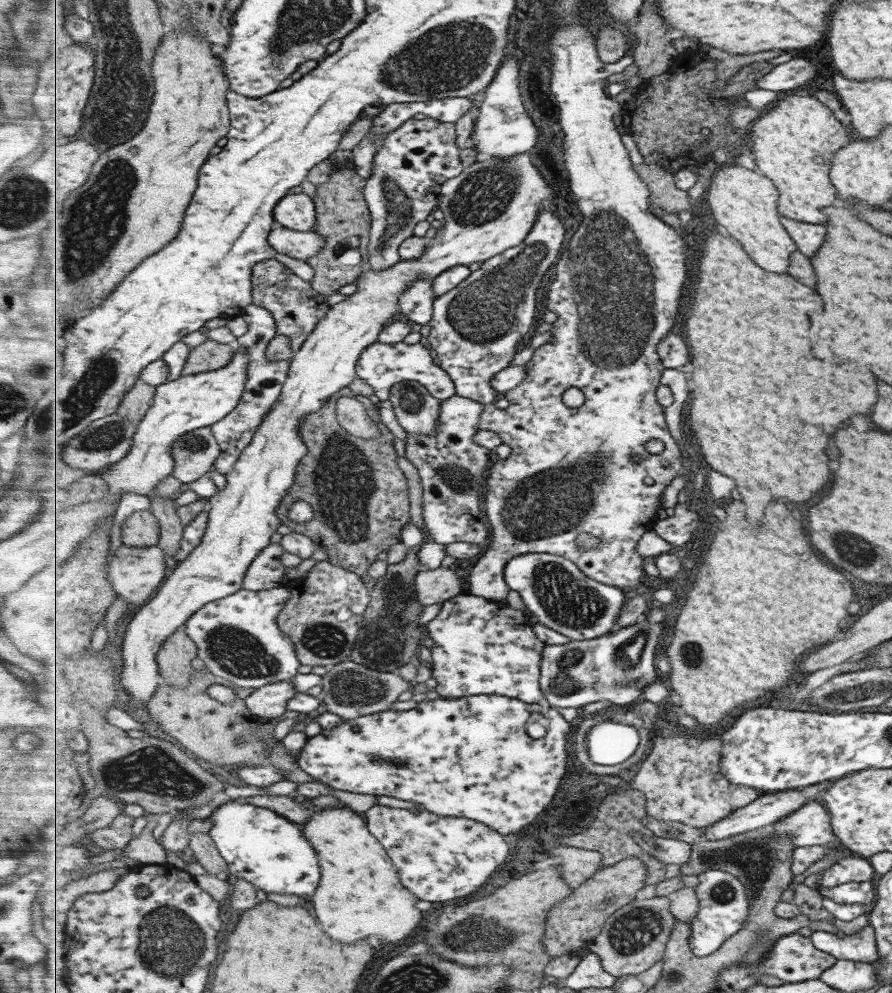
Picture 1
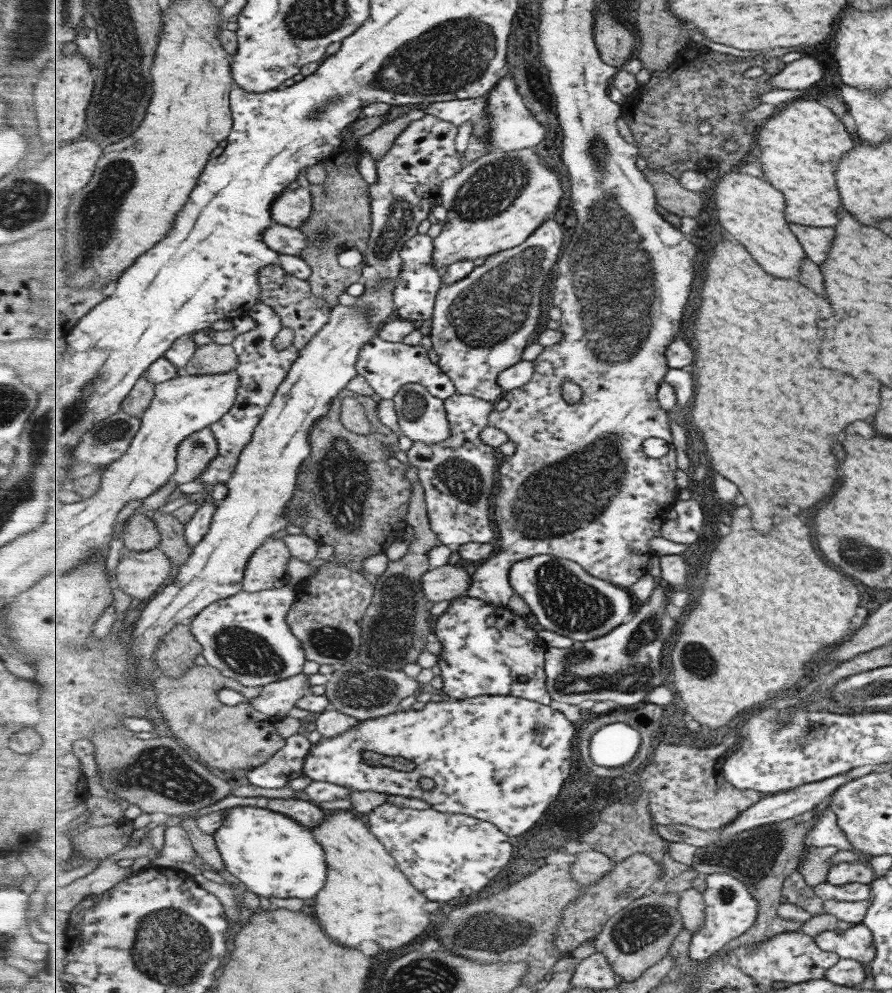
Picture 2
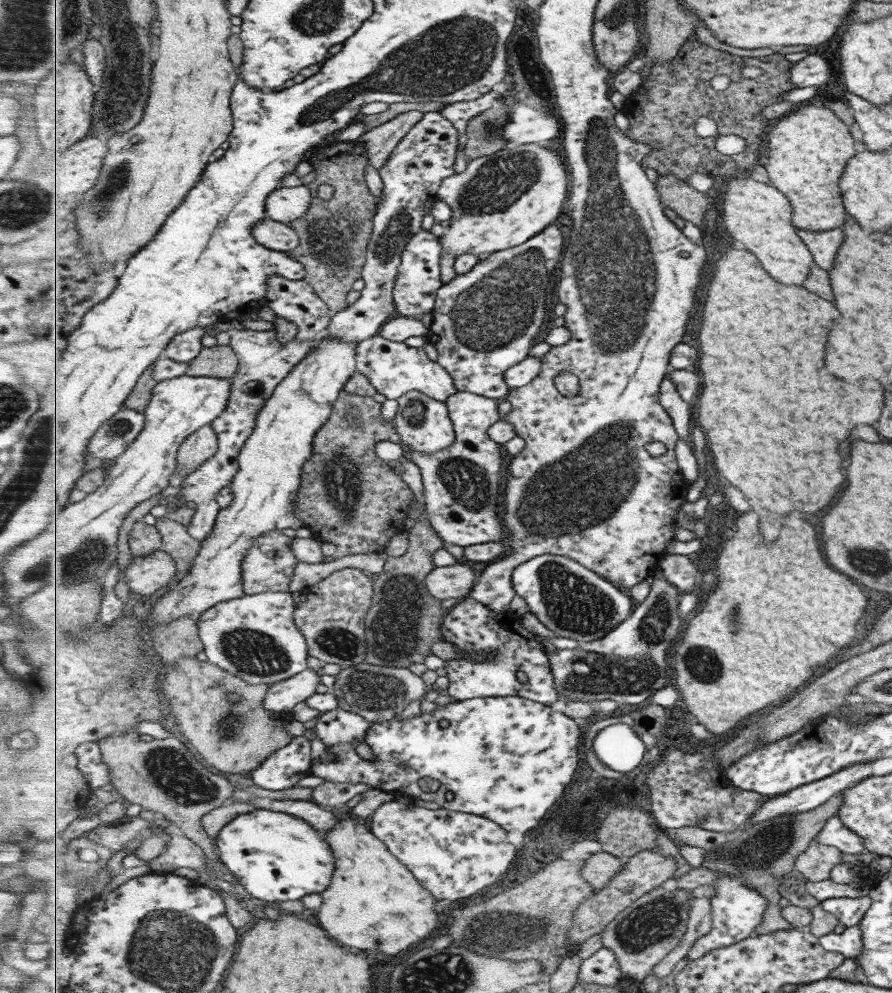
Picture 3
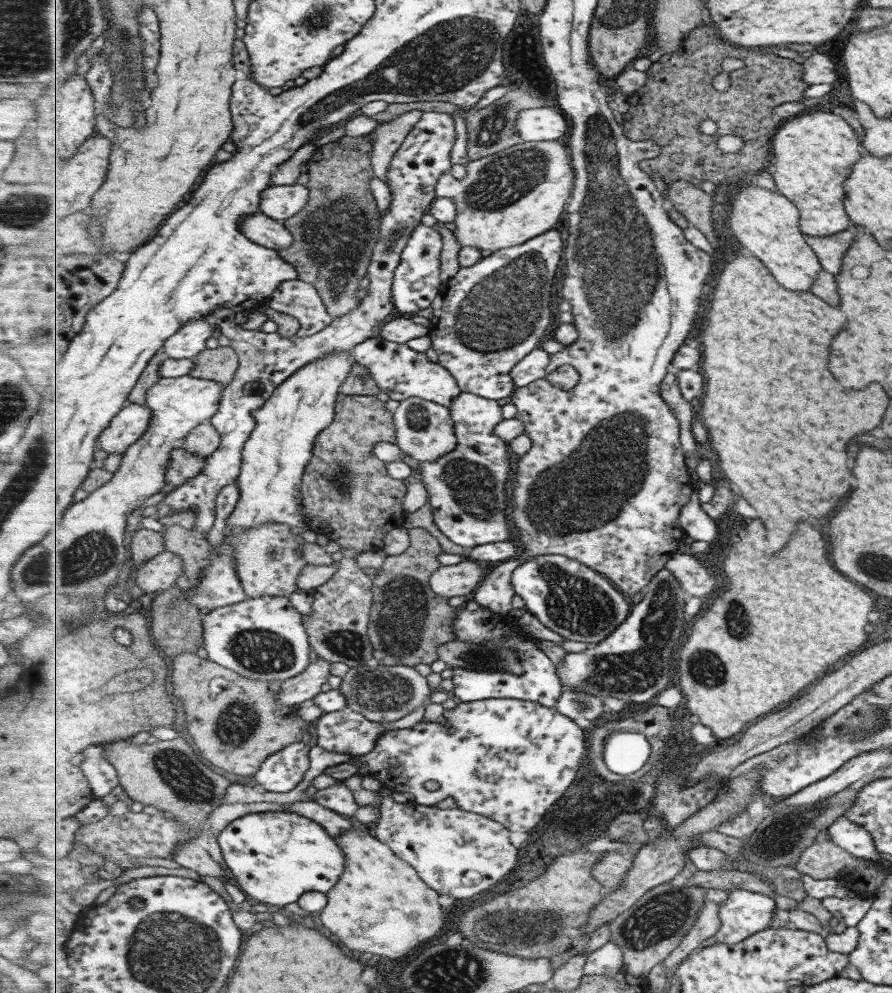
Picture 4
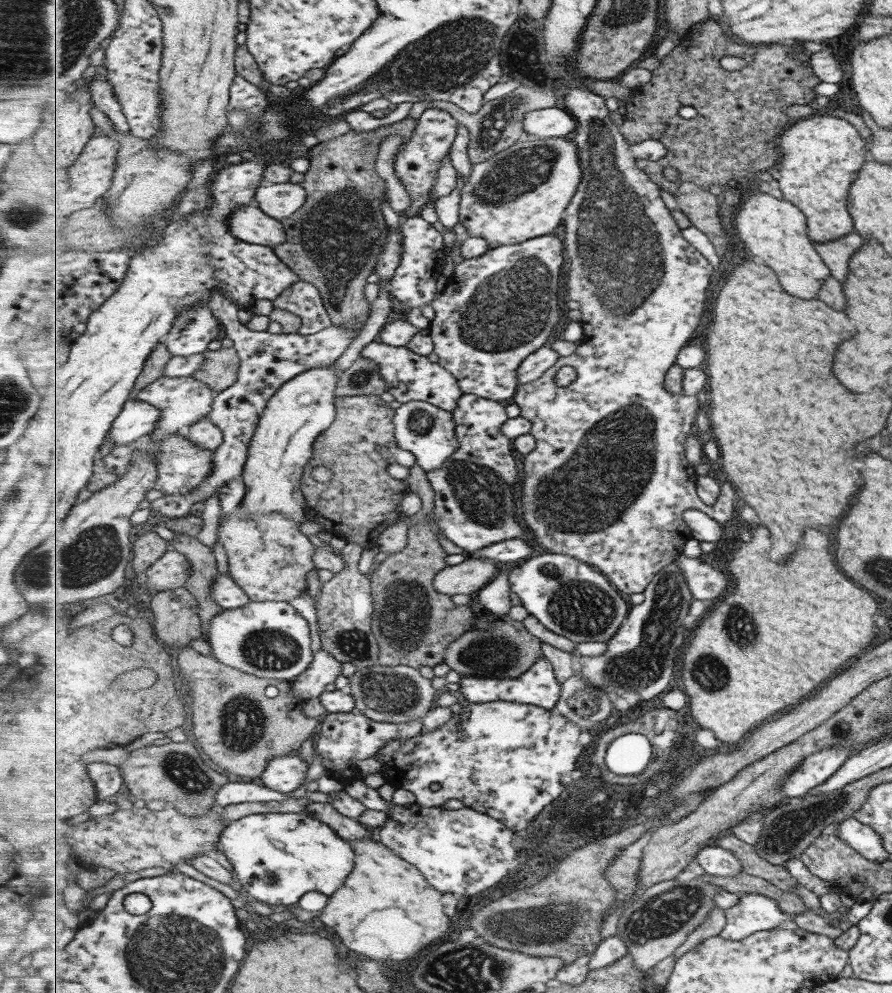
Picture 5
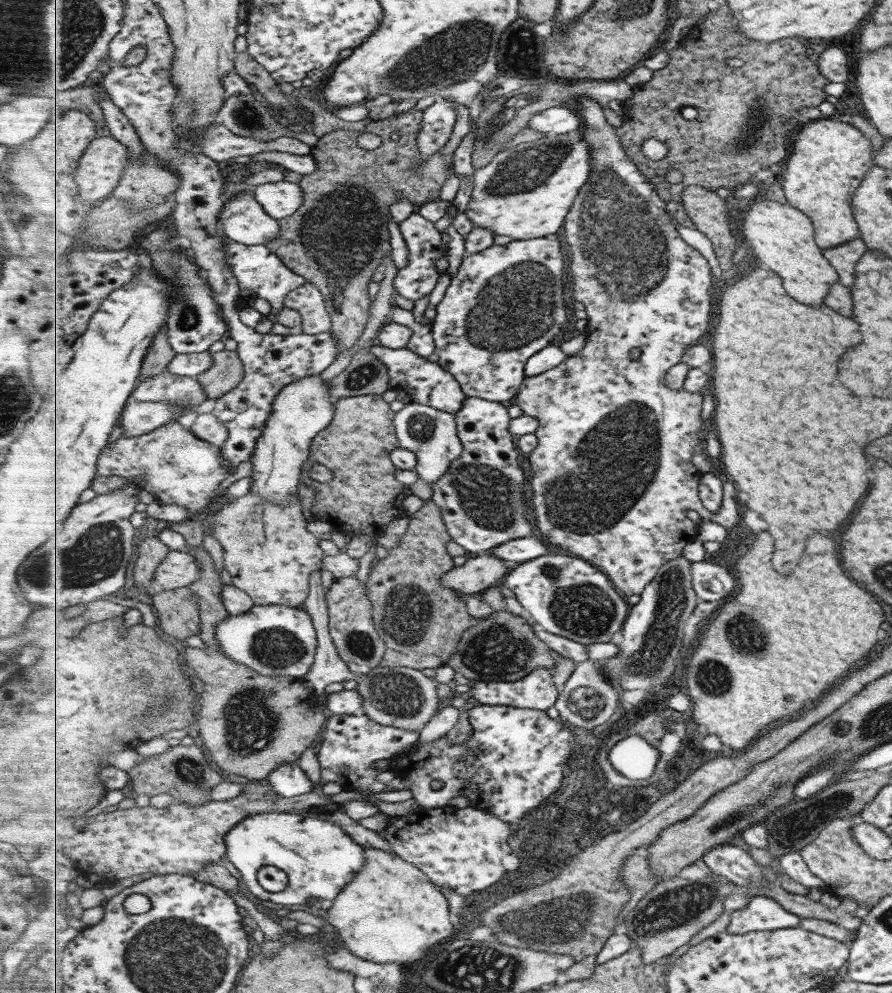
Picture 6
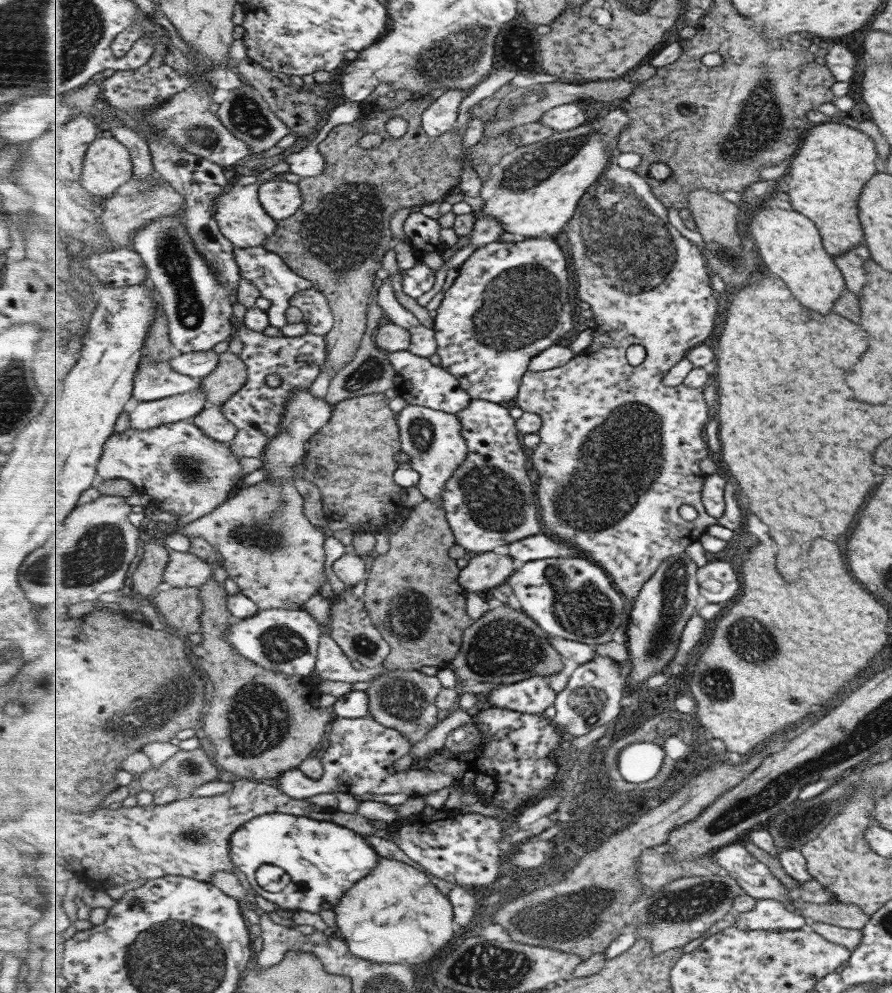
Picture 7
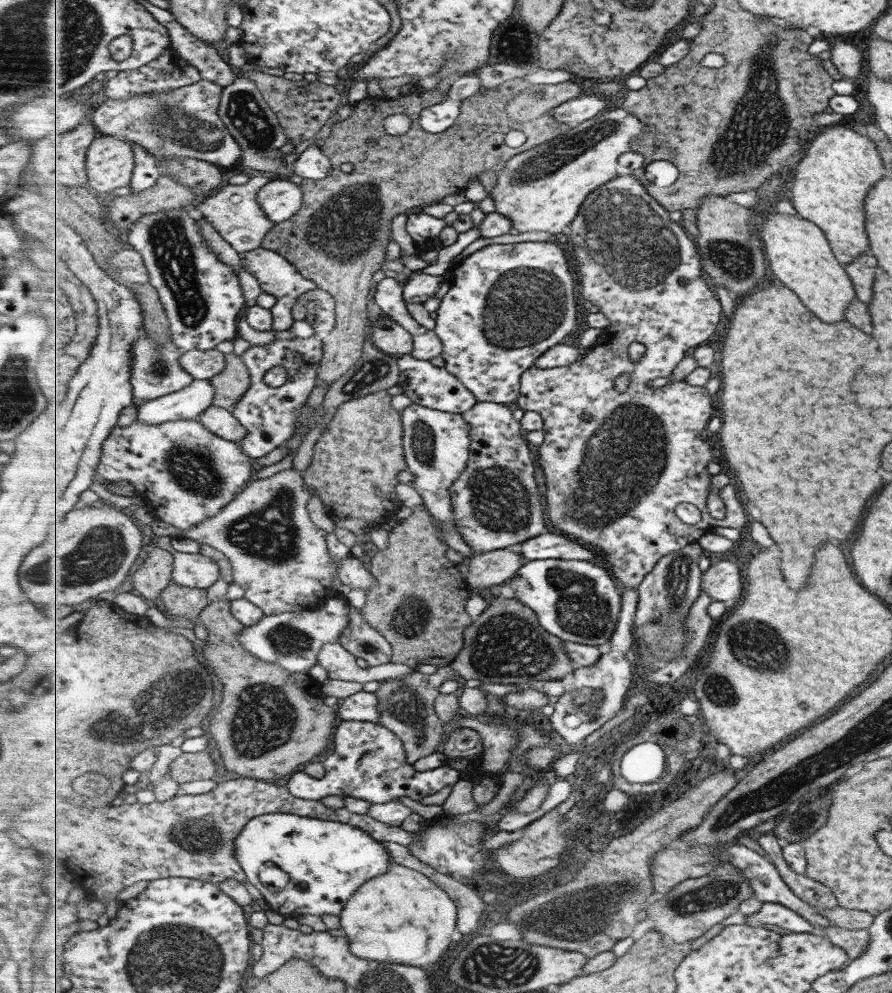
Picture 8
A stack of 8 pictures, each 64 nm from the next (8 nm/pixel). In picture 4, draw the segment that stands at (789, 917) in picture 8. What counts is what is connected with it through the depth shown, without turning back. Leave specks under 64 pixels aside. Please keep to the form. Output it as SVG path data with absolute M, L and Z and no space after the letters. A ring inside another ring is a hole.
M734 889L727 893L729 897L719 904L719 915L721 915L723 926L721 926L721 930L715 936L705 940L701 947L712 945L713 943L737 944L743 942L749 936L769 929L770 924L773 922L773 914L778 910L773 897L762 893L750 892L748 889Z

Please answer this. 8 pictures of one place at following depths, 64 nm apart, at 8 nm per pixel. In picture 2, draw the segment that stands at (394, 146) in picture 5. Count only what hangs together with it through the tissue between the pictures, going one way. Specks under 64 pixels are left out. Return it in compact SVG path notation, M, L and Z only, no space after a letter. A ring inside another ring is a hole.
M421 108L413 109L405 115L399 115L397 119L389 121L389 123L383 123L371 134L359 138L357 145L367 148L375 161L381 160L395 146L395 140L409 128L409 124L415 122L415 120L421 120L425 115L426 112Z

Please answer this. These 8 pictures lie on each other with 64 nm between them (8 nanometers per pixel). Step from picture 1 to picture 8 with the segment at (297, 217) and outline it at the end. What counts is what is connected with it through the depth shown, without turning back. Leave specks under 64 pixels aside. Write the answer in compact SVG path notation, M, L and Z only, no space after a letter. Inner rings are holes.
M275 179L260 190L259 200L265 214L276 224L284 223L303 206L303 190L288 179Z

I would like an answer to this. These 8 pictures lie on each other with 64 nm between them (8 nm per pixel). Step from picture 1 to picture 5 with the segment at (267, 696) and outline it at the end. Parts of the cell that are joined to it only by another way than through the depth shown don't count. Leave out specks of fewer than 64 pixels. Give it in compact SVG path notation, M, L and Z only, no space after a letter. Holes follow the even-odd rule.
M319 649L314 656L312 666L303 675L293 679L293 697L307 700L319 697L329 684L343 676L343 664L335 659L327 649Z

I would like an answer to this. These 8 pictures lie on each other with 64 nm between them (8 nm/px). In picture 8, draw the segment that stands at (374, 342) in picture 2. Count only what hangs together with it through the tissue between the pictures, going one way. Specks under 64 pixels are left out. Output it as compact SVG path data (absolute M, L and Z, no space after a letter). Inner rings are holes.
M412 354L397 356L401 376L399 385L403 388L404 394L412 400L412 403L424 405L426 408L440 409L442 412L453 412L463 415L472 410L480 402L476 395L463 384L459 378L451 374L445 367L433 366L431 362L415 358Z

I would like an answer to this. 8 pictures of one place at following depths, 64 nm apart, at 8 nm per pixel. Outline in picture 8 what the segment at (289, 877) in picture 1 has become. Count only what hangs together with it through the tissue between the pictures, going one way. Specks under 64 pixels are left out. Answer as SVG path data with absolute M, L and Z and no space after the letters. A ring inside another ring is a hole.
M270 813L251 820L248 827L245 827L244 832L241 832L235 840L235 857L241 863L250 884L256 887L263 896L263 903L285 917L294 918L301 914L312 914L313 916L333 914L333 916L340 917L345 904L369 880L389 872L389 868L395 863L389 849L372 833L365 832L365 829L340 821L325 821L292 813ZM267 866L276 866L287 872L290 881L283 890L273 892L267 886L263 886L259 872Z

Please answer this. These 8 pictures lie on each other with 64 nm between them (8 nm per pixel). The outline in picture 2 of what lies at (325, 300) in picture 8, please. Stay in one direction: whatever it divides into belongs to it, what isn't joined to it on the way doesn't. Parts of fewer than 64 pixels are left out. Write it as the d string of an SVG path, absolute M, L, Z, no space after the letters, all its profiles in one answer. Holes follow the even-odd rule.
M269 266L260 273L260 304L269 309L278 319L281 328L291 328L295 332L293 348L303 350L313 338L325 329L330 322L333 308L323 298L316 296L311 282L297 279L281 269L280 266Z

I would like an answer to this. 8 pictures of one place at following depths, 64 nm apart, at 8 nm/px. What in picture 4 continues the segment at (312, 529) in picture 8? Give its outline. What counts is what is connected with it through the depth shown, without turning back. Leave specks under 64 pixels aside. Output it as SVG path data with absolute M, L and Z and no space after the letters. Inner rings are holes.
M265 523L261 527L251 527L245 531L237 531L231 533L227 531L227 536L233 538L236 549L235 556L237 558L237 572L240 574L241 584L244 584L245 592L250 598L259 596L291 596L293 592L299 590L298 580L301 572L305 570L305 566L309 566L307 559L303 557L304 547L306 546L303 536L293 534L291 525L285 523Z

